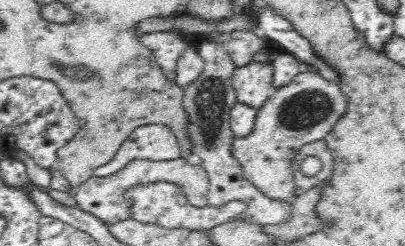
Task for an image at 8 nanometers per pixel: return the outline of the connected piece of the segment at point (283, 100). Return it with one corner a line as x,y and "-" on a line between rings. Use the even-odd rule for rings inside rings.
308,70
296,75
288,86
282,86
266,99
262,107
257,109
253,130
246,137
235,136
231,153
242,164
242,175
260,188
266,197
294,204
296,187
292,165
297,151
308,143
324,140
344,113
346,113
346,94
340,90
339,84
329,82
318,72

